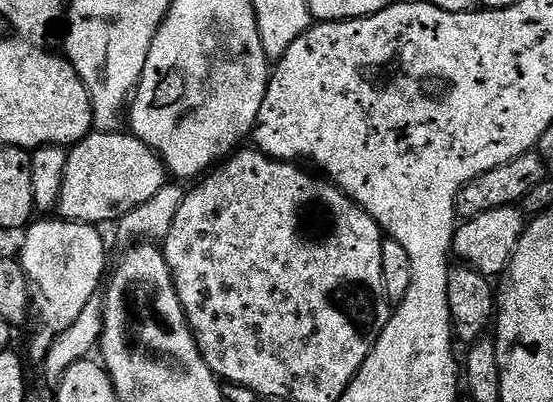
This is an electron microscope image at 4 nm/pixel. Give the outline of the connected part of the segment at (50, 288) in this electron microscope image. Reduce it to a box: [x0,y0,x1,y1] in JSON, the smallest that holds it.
[17,222,109,361]

